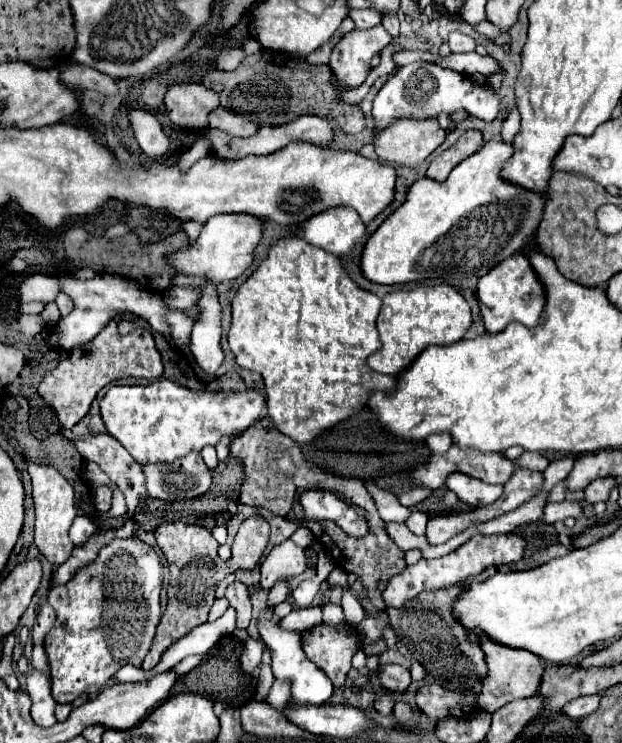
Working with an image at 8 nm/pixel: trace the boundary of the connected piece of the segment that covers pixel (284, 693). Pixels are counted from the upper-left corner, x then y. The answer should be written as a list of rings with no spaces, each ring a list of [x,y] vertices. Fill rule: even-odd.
[[[275,679],[273,687],[271,687],[269,695],[267,695],[267,703],[269,703],[275,711],[285,713],[285,707],[287,707],[289,699],[291,699],[291,693],[289,693],[289,683],[285,683],[285,681],[277,681],[277,679]]]

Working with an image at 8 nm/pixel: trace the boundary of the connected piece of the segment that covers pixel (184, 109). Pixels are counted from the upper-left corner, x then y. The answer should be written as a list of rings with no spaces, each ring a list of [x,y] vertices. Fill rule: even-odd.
[[[179,83],[165,93],[167,115],[183,129],[205,129],[209,113],[219,105],[219,95],[201,83]]]

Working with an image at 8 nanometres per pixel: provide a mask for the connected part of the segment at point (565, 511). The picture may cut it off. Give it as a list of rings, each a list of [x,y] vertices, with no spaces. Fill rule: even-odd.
[[[561,501],[561,503],[549,503],[545,505],[543,509],[543,515],[541,515],[541,521],[545,523],[559,523],[567,517],[579,517],[581,515],[581,503],[579,501]]]

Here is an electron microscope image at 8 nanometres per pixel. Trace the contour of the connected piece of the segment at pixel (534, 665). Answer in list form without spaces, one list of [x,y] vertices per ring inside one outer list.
[[[481,639],[481,649],[485,653],[487,667],[489,667],[487,681],[483,681],[482,690],[476,699],[481,710],[493,713],[499,707],[503,707],[505,703],[509,703],[513,699],[521,699],[521,697],[531,697],[537,691],[539,679],[543,673],[543,665],[537,655],[533,655],[531,651],[525,651],[525,649],[501,647],[501,643],[493,643],[491,639]]]

